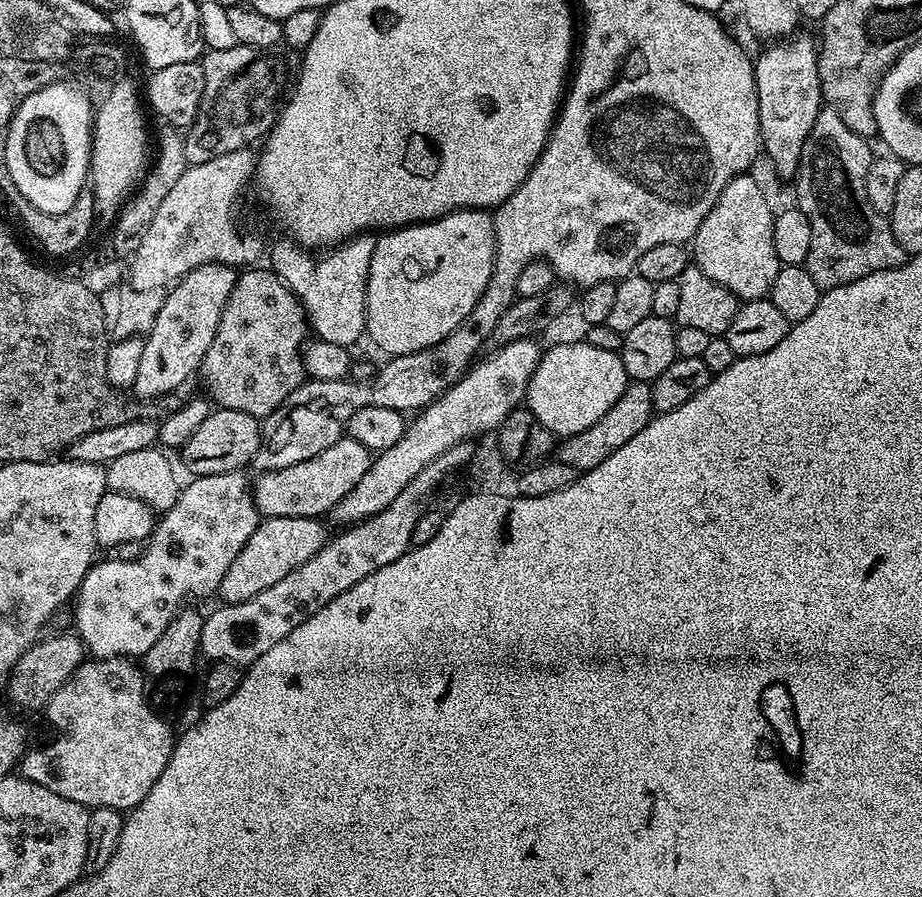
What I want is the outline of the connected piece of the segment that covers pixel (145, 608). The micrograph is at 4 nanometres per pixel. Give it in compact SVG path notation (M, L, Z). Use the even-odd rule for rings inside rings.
M239 470L189 479L189 484L181 487L174 506L170 506L170 510L155 521L152 535L143 545L140 556L133 560L112 558L93 563L74 597L74 632L93 657L102 660L115 656L143 658L146 650L150 650L150 646L162 638L162 630L166 630L177 612L191 601L188 600L191 596L200 600L203 596L215 597L219 593L222 578L226 570L230 570L230 562L238 558L242 546L246 546L250 534L254 534L262 519L252 498L250 480L244 474Z

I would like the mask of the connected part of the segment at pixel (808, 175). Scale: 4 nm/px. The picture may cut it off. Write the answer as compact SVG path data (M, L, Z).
M824 106L818 118L814 118L806 146L802 146L800 169L794 177L795 203L810 222L811 243L806 267L810 278L814 278L822 290L858 282L858 278L866 278L866 274L878 270L901 268L906 259L904 248L898 246L898 238L894 238L889 217L878 214L878 210L870 206L870 198L866 198L866 170L870 170L870 162L874 159L874 151L868 144L871 143L865 137L854 134L854 130L842 122L835 107Z

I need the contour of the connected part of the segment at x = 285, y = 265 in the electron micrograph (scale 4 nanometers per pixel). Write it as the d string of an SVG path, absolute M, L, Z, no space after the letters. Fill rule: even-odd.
M372 234L354 236L319 254L313 254L291 239L288 240L278 241L273 248L271 245L272 271L300 299L308 313L311 331L319 339L351 349L352 344L359 342L360 336L362 340L368 327L366 286L370 258L376 249L377 237Z

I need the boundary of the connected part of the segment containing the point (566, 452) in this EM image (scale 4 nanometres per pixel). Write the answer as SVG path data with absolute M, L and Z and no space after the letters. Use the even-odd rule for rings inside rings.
M629 383L622 398L618 398L618 402L614 402L614 406L610 406L610 410L606 410L606 414L602 414L602 418L598 418L598 422L594 422L594 426L573 436L563 437L555 445L555 459L566 462L566 466L574 466L577 474L594 470L594 466L602 466L602 462L606 462L606 458L610 458L610 454L614 454L614 450L626 446L626 442L630 442L630 438L634 438L634 434L639 434L642 426L651 422L653 415L651 383Z

